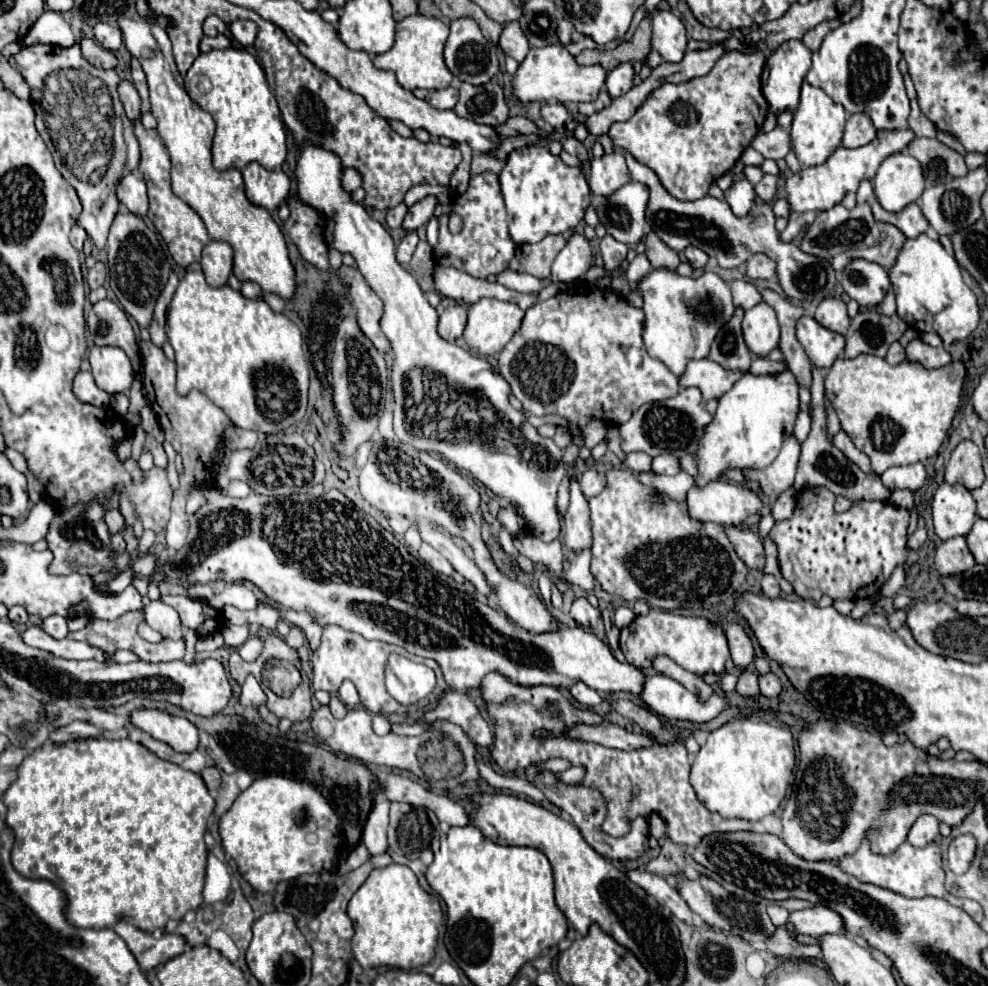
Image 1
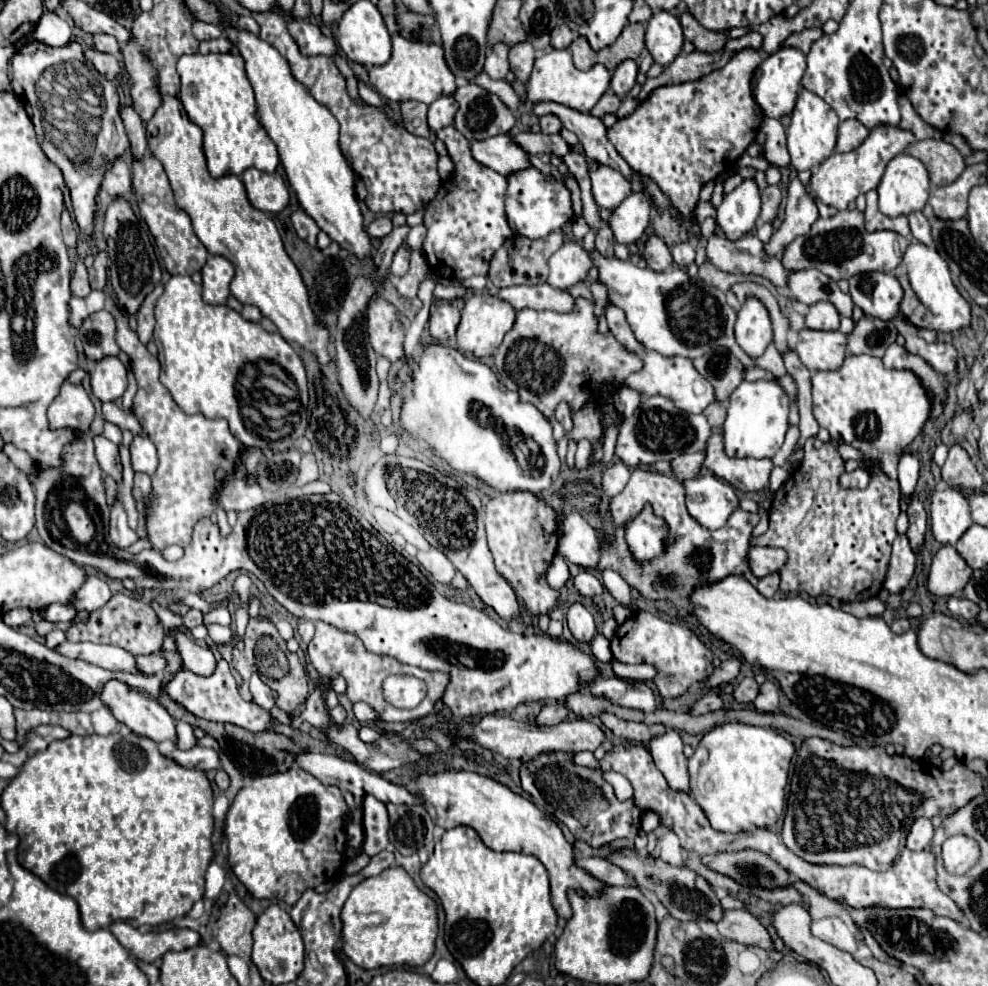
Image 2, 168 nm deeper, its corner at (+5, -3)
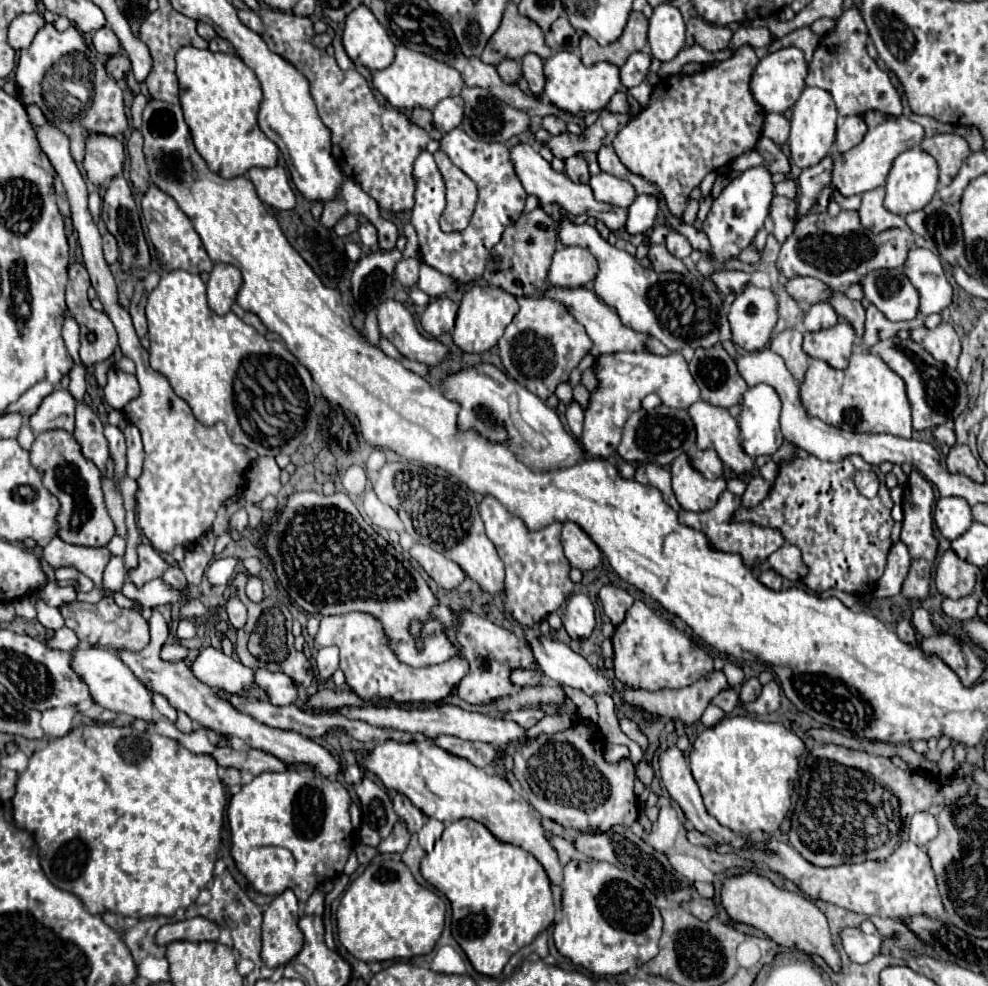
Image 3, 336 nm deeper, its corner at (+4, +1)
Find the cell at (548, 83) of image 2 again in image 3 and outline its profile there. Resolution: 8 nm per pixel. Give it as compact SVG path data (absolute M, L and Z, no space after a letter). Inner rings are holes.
M558 52L550 60L544 62L546 74L546 90L544 96L562 112L584 118L590 112L604 110L610 98L616 92L622 92L624 86L620 82L620 68L610 62L598 62L594 66L584 66L582 60L572 52Z

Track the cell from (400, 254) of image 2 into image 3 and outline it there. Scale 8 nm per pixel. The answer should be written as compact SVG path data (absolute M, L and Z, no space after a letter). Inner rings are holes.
M404 258L396 264L396 276L398 276L398 282L404 286L404 288L414 288L416 282L418 282L418 266L420 266L420 260L416 258Z

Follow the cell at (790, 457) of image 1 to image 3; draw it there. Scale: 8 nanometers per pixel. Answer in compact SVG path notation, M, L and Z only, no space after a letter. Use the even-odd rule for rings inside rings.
M700 400L688 408L688 414L696 426L698 450L716 450L720 460L736 474L744 474L754 468L752 458L744 454L738 442L738 422L728 414L726 408Z

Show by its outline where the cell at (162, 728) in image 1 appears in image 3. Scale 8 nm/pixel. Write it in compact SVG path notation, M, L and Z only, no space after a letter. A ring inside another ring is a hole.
M98 646L76 648L72 650L72 668L76 670L76 674L80 674L82 682L88 686L90 696L96 704L108 710L116 710L118 714L128 714L152 724L154 706L150 690L132 674L132 670L128 670L128 666L124 666L124 662L120 662L120 658L114 652Z

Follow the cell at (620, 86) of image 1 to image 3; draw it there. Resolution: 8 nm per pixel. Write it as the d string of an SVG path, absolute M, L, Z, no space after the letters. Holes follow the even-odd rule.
M634 52L626 64L620 68L620 80L626 88L632 88L632 86L638 86L640 82L646 80L646 74L650 70L650 60L652 56L650 54L644 54L644 52Z

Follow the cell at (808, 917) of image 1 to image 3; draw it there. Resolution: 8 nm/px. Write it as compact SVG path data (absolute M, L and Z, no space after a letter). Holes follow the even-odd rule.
M846 928L842 934L842 946L852 962L866 964L876 954L880 954L882 936L880 934L864 934L860 928Z

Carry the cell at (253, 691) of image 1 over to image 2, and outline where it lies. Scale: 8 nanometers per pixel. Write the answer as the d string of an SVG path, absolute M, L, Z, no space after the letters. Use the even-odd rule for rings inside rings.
M253 674L249 680L249 690L253 694L253 702L265 710L271 710L275 706L277 694L259 678L259 674Z

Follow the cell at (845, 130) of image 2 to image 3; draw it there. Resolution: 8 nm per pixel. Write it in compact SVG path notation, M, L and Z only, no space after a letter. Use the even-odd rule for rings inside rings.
M846 116L842 120L842 124L836 128L838 152L844 152L844 150L850 150L852 146L856 146L856 142L860 142L860 138L864 138L866 130L868 128L860 116Z

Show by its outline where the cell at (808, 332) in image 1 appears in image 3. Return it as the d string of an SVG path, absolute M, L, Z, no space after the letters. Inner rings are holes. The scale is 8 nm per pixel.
M848 322L836 324L828 330L804 332L804 352L812 358L828 362L836 370L844 370L852 354L854 336L856 334Z

